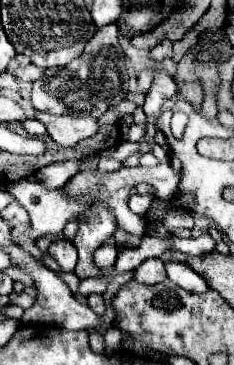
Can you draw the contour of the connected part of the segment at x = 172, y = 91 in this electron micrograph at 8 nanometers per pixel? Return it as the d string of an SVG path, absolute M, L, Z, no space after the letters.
M159 71L155 75L155 81L147 93L147 99L143 103L143 111L147 117L157 117L161 113L161 107L167 99L177 95L177 85L173 77L169 77L165 71Z

